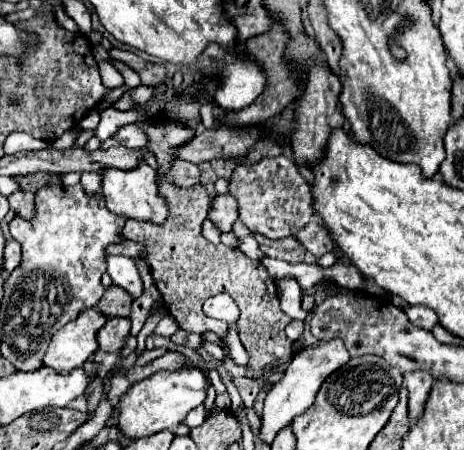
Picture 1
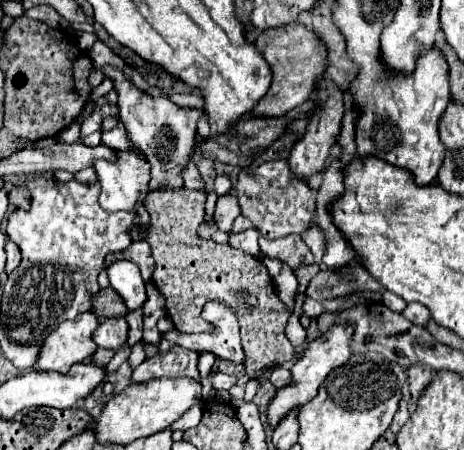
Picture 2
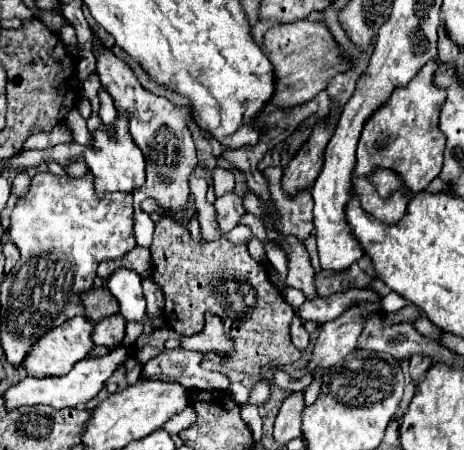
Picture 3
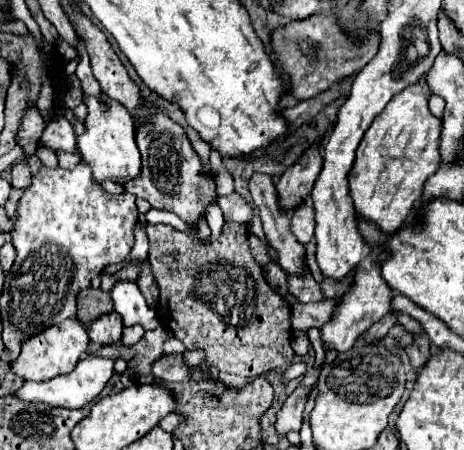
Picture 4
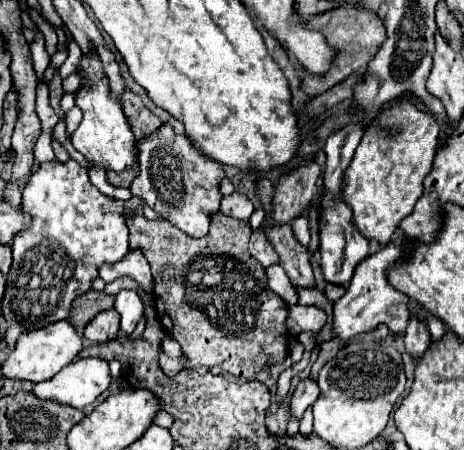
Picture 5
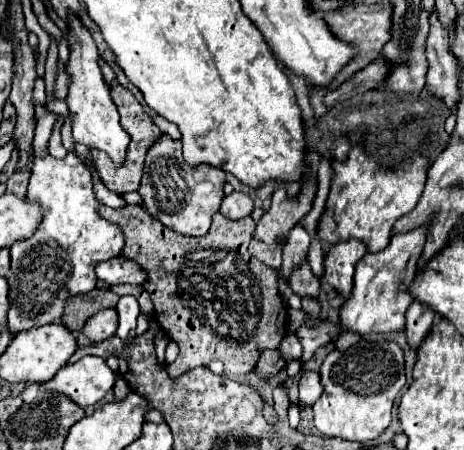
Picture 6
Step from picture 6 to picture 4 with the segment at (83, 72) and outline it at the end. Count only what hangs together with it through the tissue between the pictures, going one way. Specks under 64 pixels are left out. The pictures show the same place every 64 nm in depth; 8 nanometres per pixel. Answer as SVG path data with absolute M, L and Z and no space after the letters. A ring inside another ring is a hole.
M104 92L100 96L84 96L88 114L84 118L86 132L78 136L76 148L82 160L92 168L94 180L110 178L114 182L128 182L140 174L140 152L134 140L134 120L130 112L116 102L110 102Z

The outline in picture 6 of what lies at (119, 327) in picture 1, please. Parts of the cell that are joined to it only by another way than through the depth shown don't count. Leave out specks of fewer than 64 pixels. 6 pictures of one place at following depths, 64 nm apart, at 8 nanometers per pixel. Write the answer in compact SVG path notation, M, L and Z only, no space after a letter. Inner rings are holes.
M104 308L100 312L96 312L86 326L82 328L82 332L92 340L92 342L102 342L106 338L110 338L118 328L118 314L114 308Z

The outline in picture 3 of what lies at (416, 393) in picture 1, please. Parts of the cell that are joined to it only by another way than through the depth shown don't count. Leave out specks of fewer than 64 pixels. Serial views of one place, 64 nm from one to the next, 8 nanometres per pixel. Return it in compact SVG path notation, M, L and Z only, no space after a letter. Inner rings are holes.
M412 356L412 360L410 360L410 374L414 378L414 384L420 384L424 374L428 372L430 364L432 364L432 360L428 360L428 356Z

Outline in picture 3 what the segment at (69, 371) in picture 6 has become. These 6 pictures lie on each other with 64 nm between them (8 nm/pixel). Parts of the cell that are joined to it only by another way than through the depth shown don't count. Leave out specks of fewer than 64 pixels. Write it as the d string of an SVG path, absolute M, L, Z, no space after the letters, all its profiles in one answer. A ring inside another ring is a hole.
M124 346L114 348L110 354L100 356L100 358L86 358L80 360L70 374L66 376L50 376L50 378L24 378L18 384L14 384L12 388L6 390L4 400L6 400L6 408L18 408L18 406L32 406L32 404L48 404L52 408L76 408L76 406L84 406L86 402L90 402L106 384L106 380L114 374L114 370L126 362L128 350Z

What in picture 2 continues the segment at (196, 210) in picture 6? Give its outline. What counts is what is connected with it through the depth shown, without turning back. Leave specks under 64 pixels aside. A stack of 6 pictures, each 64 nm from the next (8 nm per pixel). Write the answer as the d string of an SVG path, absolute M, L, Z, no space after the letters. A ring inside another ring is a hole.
M104 66L102 72L114 84L114 92L118 94L120 120L124 122L130 140L134 142L134 146L140 148L140 152L146 156L148 164L152 166L152 180L148 192L160 188L170 188L170 190L184 188L184 180L180 174L194 156L194 148L196 148L194 136L196 136L196 122L200 120L200 110L180 108L166 96L150 96L148 92L134 86L132 80L116 68Z

